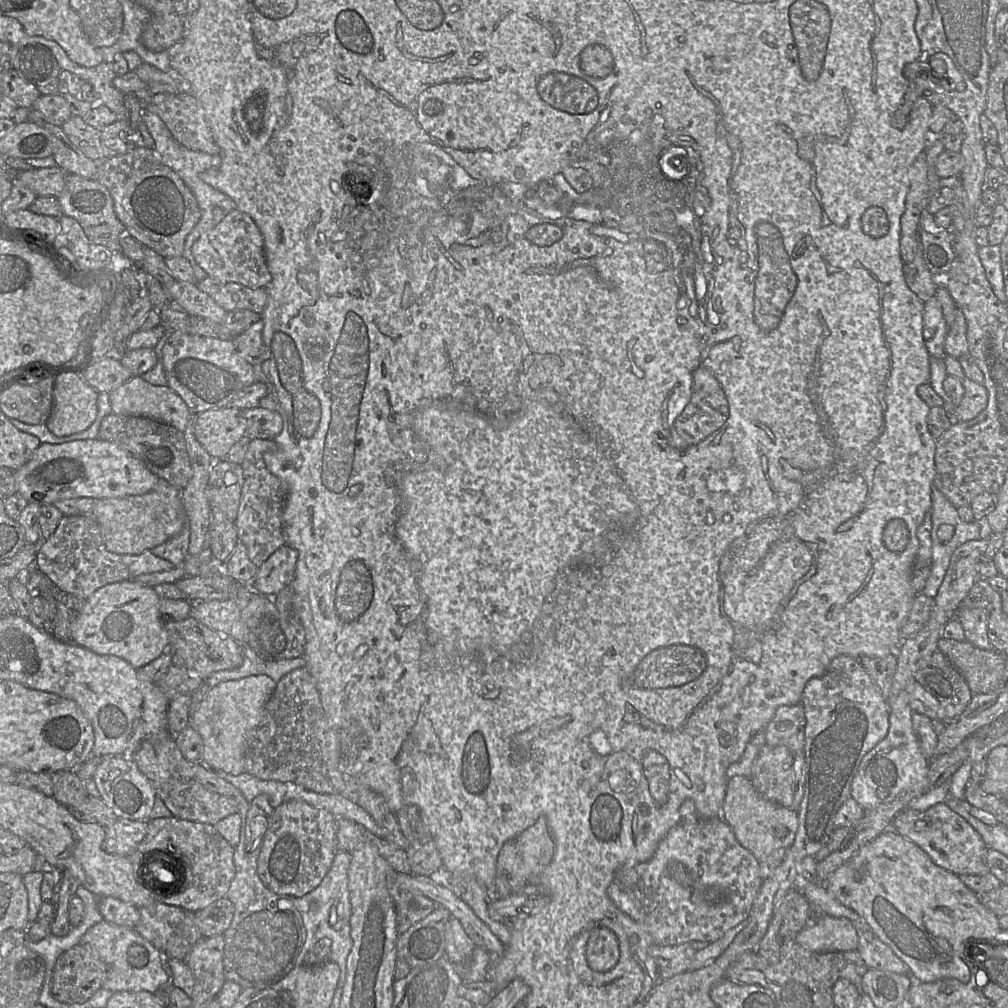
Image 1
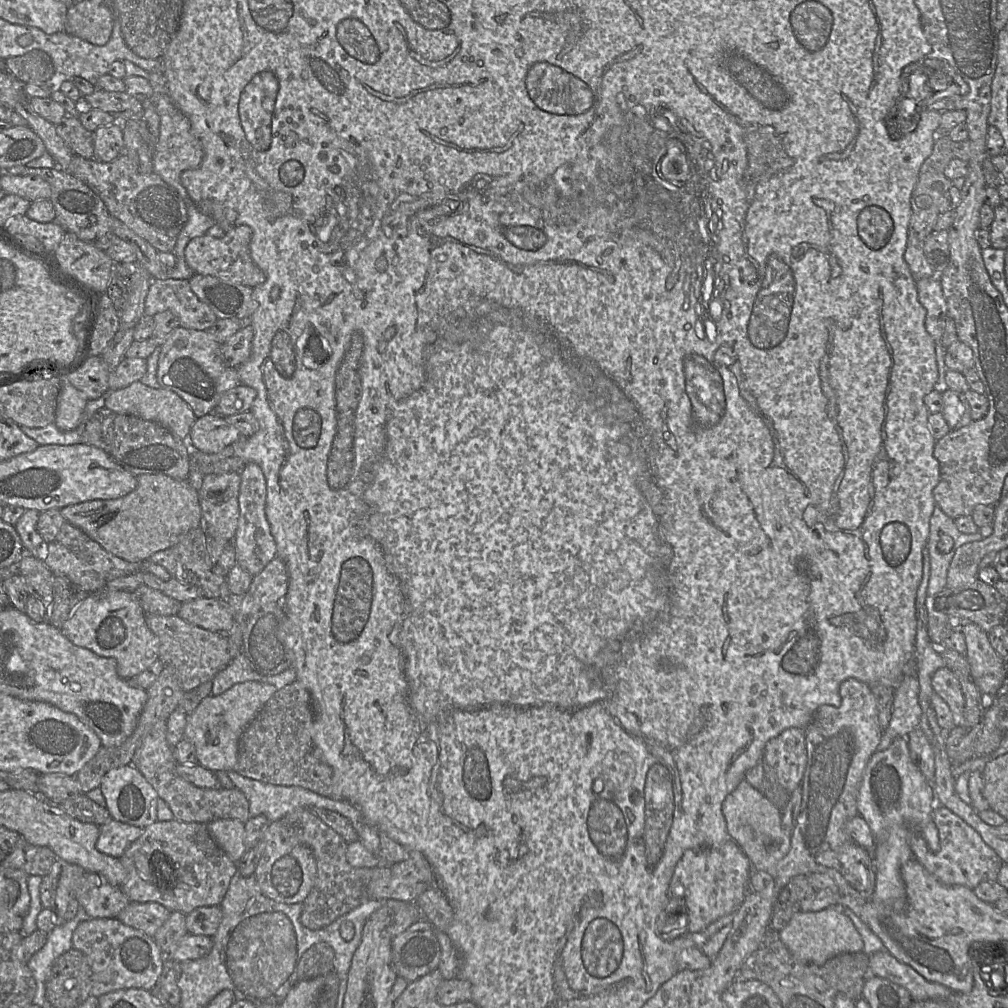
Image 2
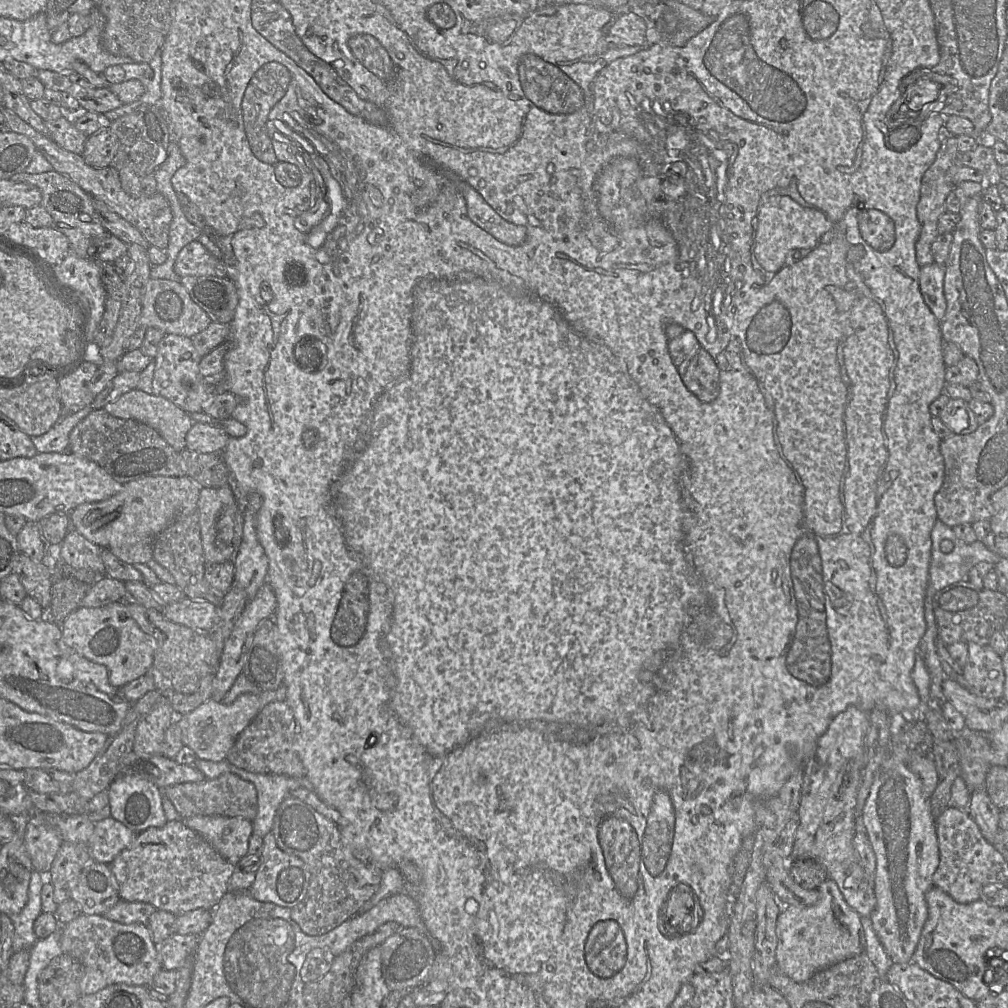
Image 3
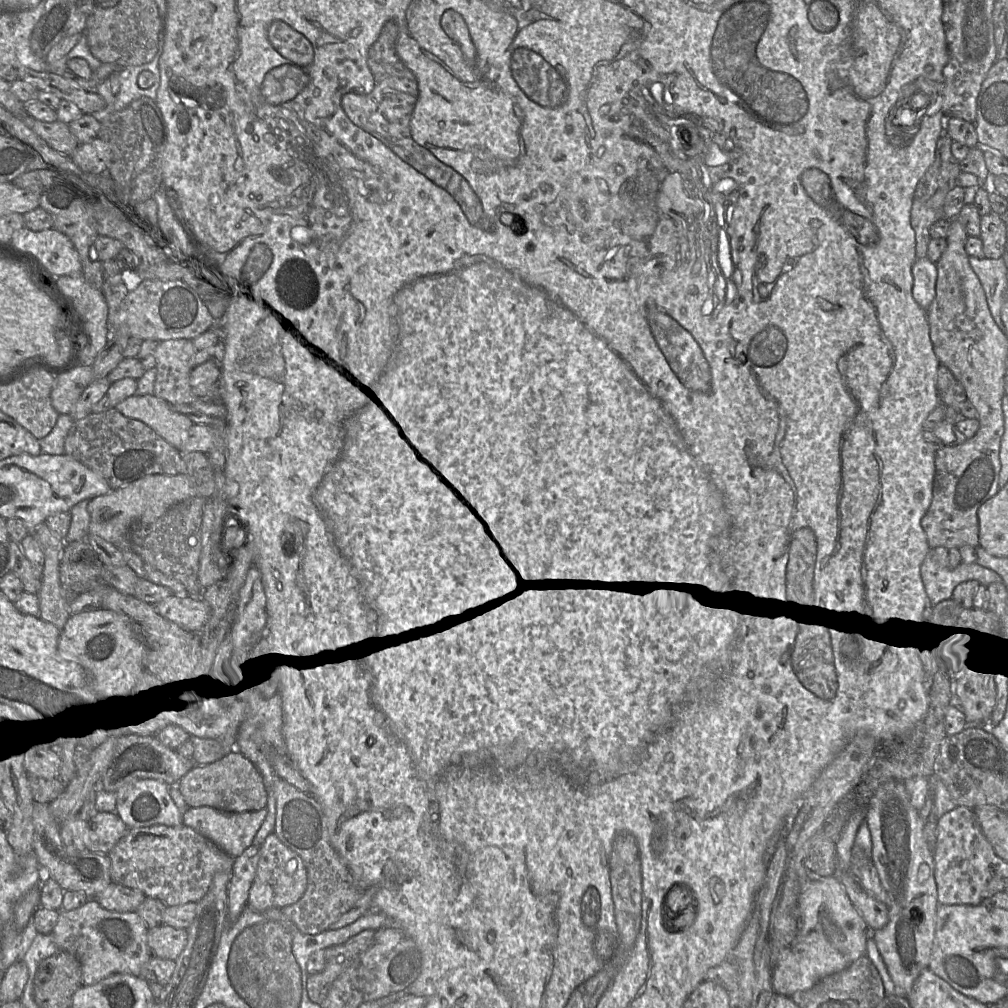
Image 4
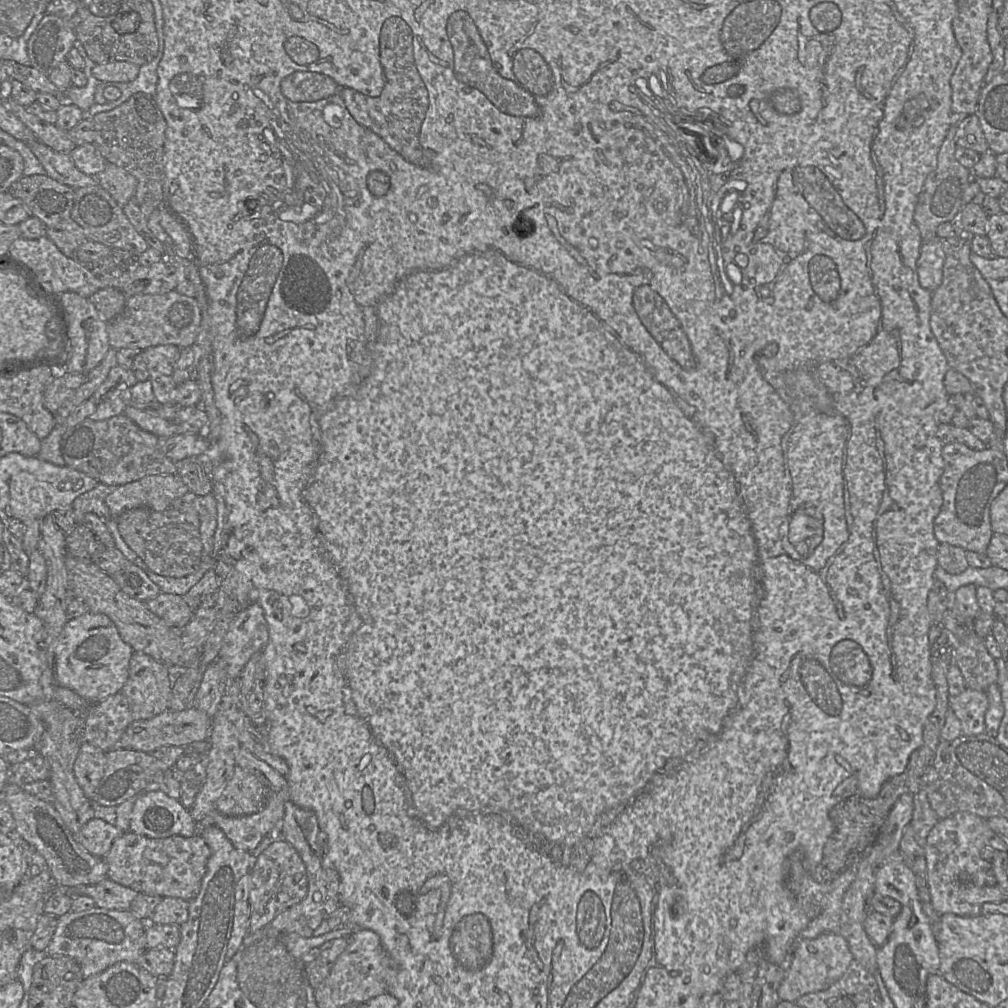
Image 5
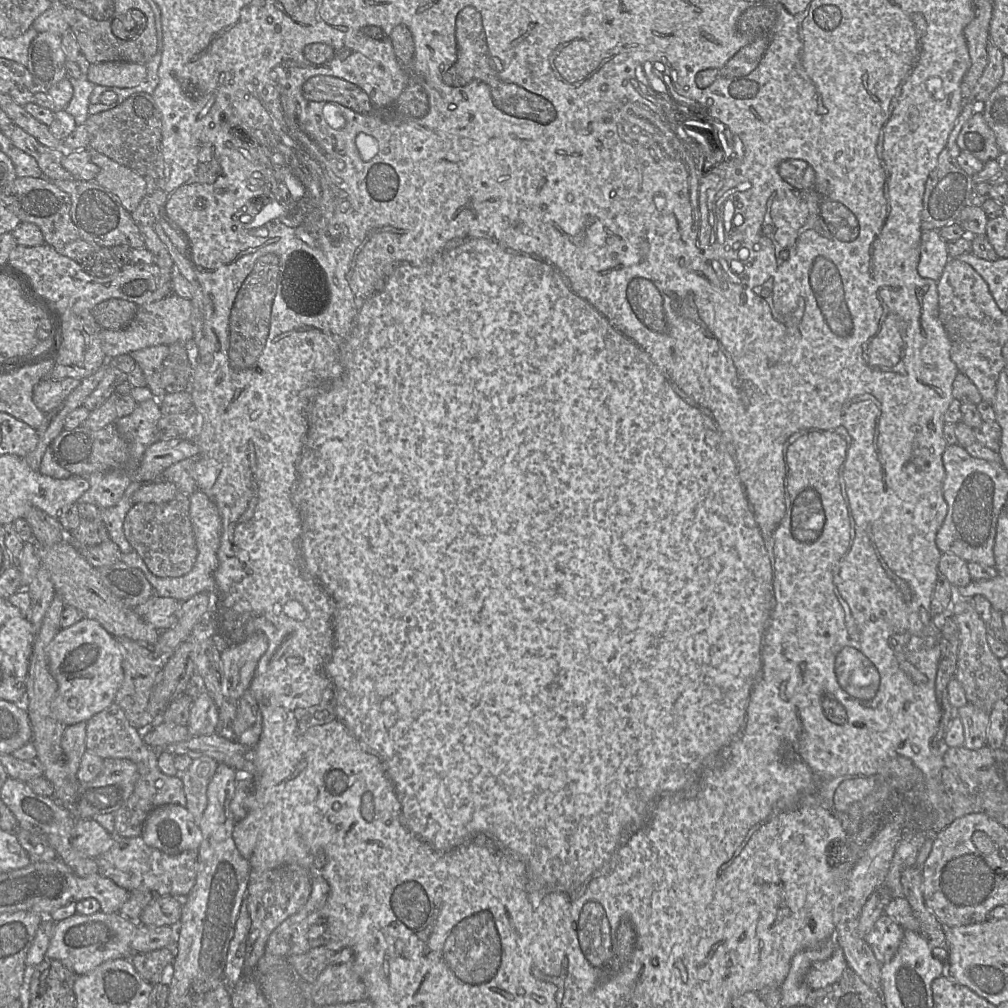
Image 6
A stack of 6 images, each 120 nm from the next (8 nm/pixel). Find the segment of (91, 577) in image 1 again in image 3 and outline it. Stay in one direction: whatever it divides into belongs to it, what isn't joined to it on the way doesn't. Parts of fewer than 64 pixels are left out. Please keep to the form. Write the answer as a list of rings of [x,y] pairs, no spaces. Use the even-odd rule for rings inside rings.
[[[72,529],[60,543],[60,560],[78,571],[93,571],[105,576],[102,548]]]

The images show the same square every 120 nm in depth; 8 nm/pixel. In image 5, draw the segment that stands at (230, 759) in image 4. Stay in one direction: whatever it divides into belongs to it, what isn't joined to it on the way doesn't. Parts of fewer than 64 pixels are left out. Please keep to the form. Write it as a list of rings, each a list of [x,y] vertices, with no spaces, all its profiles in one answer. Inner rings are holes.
[[[236,766],[222,794],[216,811],[228,817],[242,817],[259,812],[266,804],[267,787],[256,776]]]

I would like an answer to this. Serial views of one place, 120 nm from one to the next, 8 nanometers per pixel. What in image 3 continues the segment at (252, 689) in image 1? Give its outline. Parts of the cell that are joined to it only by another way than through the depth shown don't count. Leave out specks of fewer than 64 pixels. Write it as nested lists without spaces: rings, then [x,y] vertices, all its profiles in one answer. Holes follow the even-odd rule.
[[[245,693],[229,705],[210,699],[190,713],[176,717],[175,723],[181,730],[183,744],[191,748],[198,759],[218,762],[226,759],[239,734],[262,709],[257,695]]]

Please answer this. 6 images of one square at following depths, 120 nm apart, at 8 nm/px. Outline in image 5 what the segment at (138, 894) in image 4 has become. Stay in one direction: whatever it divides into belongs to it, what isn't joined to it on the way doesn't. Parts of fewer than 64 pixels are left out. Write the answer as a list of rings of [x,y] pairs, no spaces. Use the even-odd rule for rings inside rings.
[[[109,878],[96,884],[73,887],[60,886],[54,883],[51,893],[54,892],[66,894],[72,898],[89,896],[95,901],[96,906],[109,910],[129,910],[131,903],[138,895],[135,890]]]

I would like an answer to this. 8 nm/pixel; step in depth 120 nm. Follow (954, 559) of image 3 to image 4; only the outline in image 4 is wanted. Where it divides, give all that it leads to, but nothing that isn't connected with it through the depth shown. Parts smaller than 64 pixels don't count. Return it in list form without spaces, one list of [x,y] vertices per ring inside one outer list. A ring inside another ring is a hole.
[[[939,546],[930,550],[921,572],[932,604],[948,600],[956,586],[969,578],[979,581],[986,587],[1002,580],[995,571],[978,564],[976,559],[969,557],[959,562],[950,562],[944,547]]]

